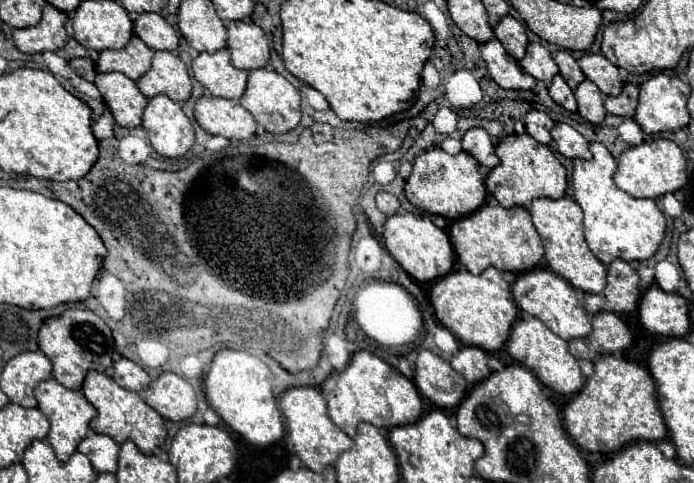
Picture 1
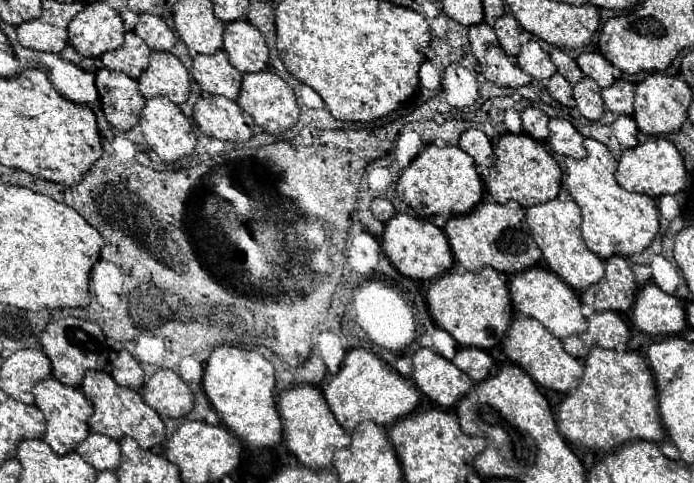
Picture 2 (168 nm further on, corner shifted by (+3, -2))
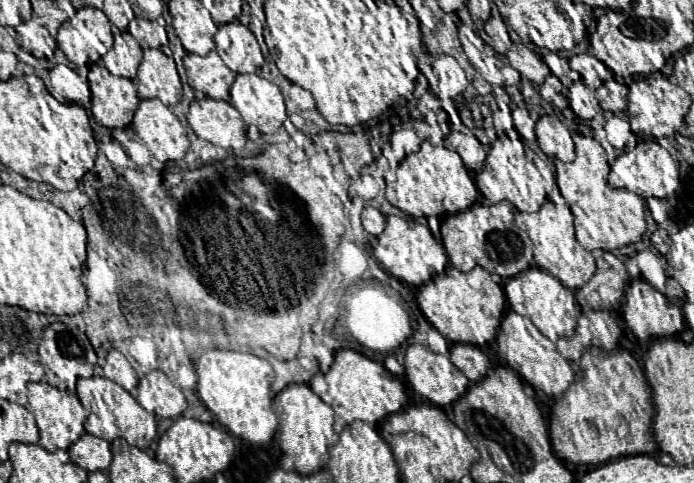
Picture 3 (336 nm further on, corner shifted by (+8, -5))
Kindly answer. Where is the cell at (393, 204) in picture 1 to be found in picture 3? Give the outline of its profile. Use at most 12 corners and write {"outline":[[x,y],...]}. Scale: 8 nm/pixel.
{"outline":[[372,205],[362,211],[362,225],[368,233],[380,235],[386,217]]}

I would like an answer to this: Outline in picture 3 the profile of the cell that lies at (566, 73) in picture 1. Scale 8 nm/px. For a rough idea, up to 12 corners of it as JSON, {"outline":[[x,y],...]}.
{"outline":[[556,53],[544,57],[552,75],[566,87],[576,81],[578,75],[568,67],[566,59]]}

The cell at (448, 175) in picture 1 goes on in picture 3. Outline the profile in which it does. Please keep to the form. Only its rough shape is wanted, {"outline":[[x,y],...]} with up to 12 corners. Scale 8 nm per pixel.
{"outline":[[422,141],[386,185],[415,219],[460,213],[478,189],[460,155]]}

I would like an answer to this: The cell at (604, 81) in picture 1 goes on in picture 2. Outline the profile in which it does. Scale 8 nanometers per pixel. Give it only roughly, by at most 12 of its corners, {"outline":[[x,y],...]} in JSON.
{"outline":[[581,54],[579,68],[599,88],[613,84],[613,66],[599,54]]}

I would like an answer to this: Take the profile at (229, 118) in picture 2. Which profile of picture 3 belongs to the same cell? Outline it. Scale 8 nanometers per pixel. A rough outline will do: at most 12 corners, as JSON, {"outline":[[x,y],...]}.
{"outline":[[228,101],[190,103],[192,131],[222,149],[246,145],[246,123]]}

